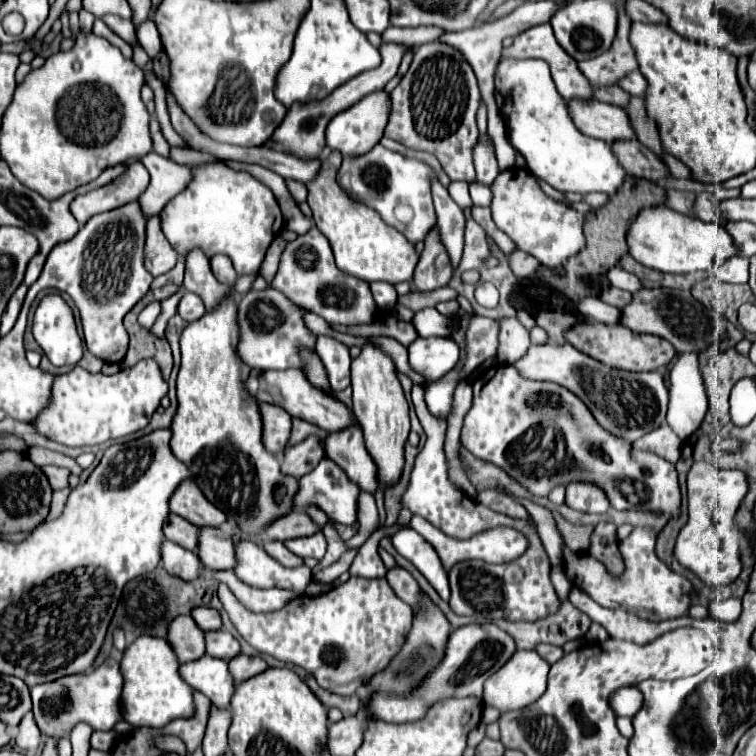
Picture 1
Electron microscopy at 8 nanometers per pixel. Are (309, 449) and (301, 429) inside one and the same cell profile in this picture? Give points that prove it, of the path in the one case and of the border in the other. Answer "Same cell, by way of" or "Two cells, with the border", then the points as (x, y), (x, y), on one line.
Two cells, with the border (286, 448), (294, 447), (310, 436), (317, 436), (320, 444), (324, 446)

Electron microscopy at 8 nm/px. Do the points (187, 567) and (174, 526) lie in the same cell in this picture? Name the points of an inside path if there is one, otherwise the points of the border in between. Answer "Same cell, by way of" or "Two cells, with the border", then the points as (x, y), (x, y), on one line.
Two cells, with the border (166, 540), (172, 541), (173, 543), (177, 543), (177, 545), (180, 545), (181, 547), (183, 547), (183, 549), (188, 549), (189, 551), (196, 552)

